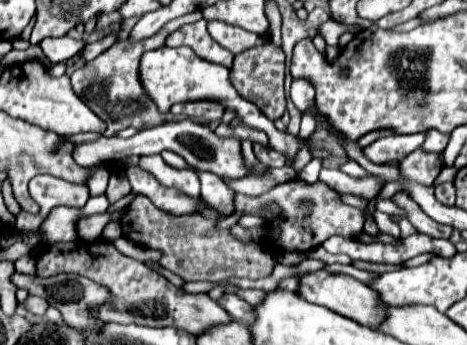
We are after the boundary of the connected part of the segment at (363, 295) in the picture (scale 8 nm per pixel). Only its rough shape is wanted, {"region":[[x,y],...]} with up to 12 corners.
{"region":[[302,277],[300,295],[360,325],[382,321],[382,297],[354,277]]}

